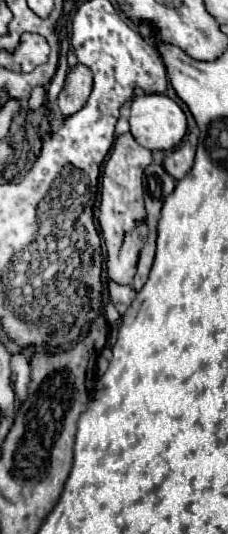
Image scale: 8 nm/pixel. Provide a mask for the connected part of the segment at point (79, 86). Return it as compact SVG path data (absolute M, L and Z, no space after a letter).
M77 65L67 73L65 85L57 99L57 107L63 119L85 107L85 101L91 95L91 85L93 85L93 75L85 65Z

